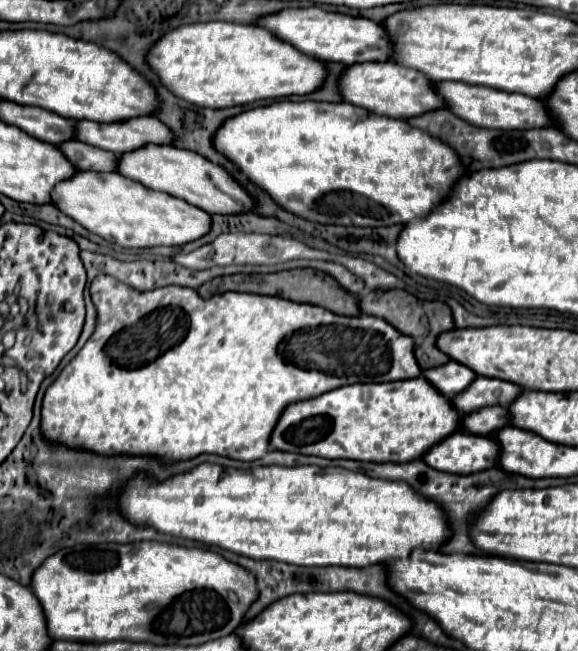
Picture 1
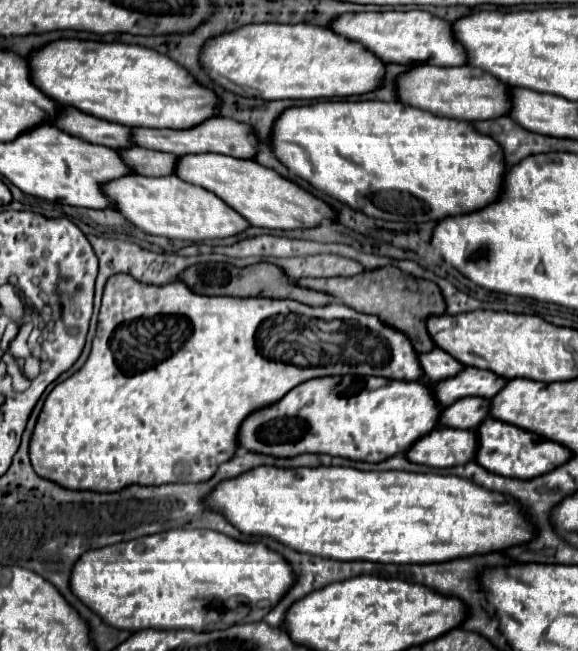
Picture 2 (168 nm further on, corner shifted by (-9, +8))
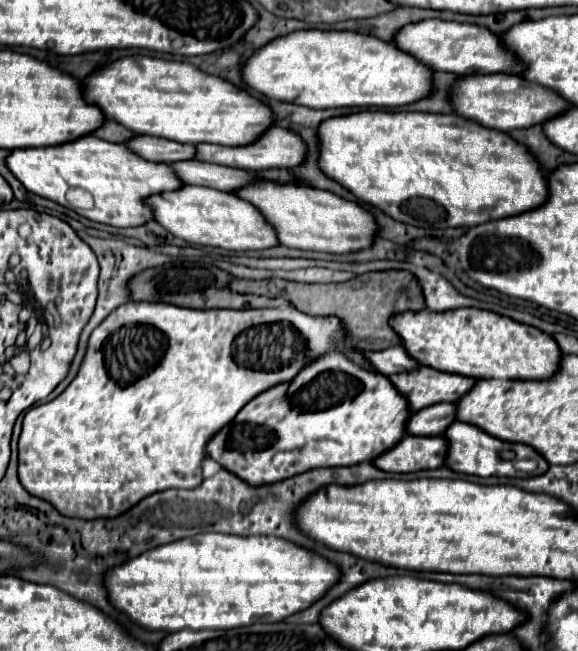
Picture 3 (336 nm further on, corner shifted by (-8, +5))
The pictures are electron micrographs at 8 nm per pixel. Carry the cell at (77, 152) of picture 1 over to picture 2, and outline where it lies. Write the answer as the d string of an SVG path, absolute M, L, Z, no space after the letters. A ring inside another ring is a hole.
M134 146L134 148L128 148L128 150L120 150L120 156L124 158L124 162L130 168L134 168L142 176L170 176L170 174L176 174L178 156L174 158L172 154L166 154L166 152Z

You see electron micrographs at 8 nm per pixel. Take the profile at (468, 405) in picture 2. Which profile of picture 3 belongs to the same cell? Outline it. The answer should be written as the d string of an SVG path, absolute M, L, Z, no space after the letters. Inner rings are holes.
M437 403L433 407L425 407L425 411L413 413L409 419L409 433L411 435L443 435L451 423L457 419L457 405L455 403Z

